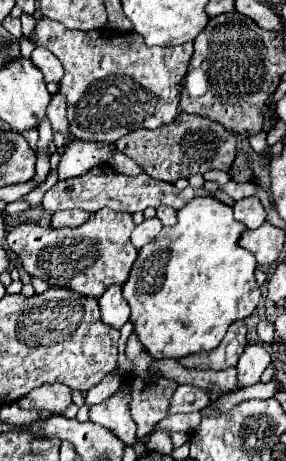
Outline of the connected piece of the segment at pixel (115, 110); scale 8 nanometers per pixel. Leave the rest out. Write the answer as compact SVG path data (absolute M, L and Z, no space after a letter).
M45 16L37 20L29 40L51 50L65 68L59 92L67 98L67 120L73 136L111 144L127 132L139 128L155 130L177 120L181 80L187 72L193 44L183 44L179 48L151 48L135 32L69 30Z

